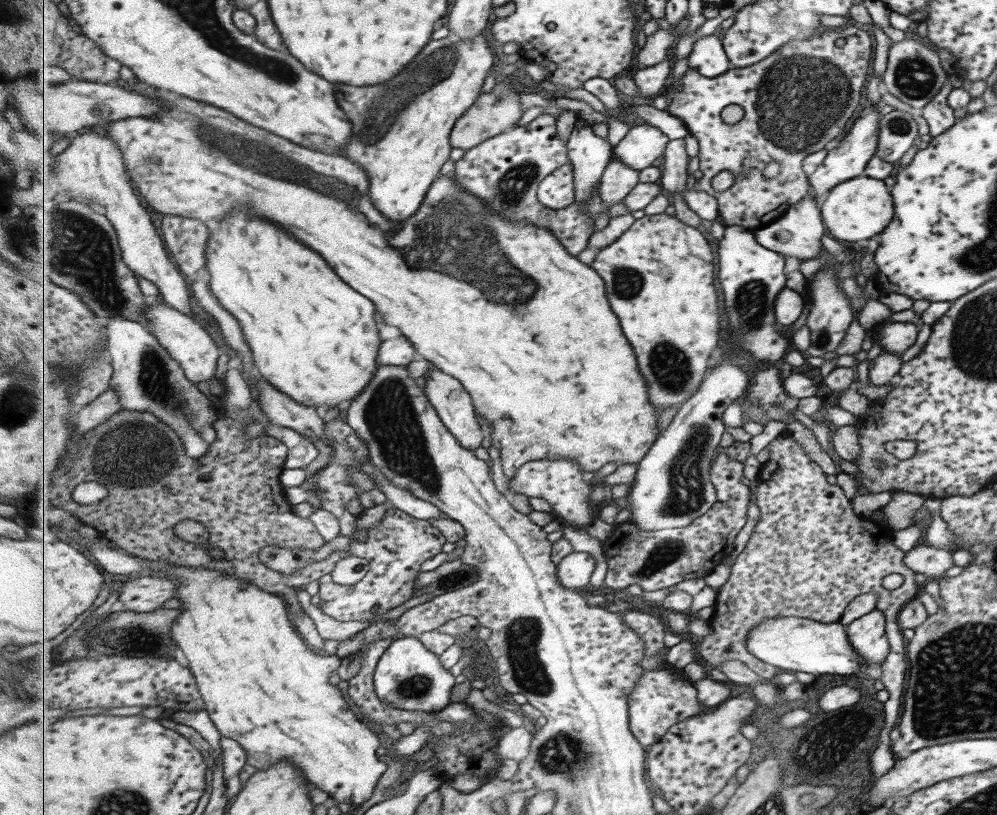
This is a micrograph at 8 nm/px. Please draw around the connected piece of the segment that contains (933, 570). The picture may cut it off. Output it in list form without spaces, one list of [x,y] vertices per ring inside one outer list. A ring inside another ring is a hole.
[[[917,545],[904,552],[904,565],[915,573],[923,574],[928,580],[940,579],[953,566],[949,551],[932,546]]]

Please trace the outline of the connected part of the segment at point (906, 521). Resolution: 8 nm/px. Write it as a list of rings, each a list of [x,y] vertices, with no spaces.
[[[905,491],[891,492],[891,500],[881,506],[888,526],[892,530],[903,530],[910,526],[910,520],[912,520],[915,511],[922,507],[924,499],[921,495]]]

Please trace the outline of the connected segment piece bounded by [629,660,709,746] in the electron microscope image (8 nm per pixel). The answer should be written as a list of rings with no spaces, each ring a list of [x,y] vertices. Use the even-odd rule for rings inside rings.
[[[662,660],[660,668],[644,672],[644,678],[640,678],[636,690],[632,692],[629,699],[631,729],[642,745],[657,744],[674,724],[709,710],[698,699],[695,683],[689,681],[683,672],[680,672],[681,669]]]

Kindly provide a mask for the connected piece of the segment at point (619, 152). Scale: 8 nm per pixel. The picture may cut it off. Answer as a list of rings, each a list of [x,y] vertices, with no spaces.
[[[649,124],[637,125],[613,148],[615,157],[619,157],[631,168],[642,171],[653,166],[655,160],[664,158],[670,136],[660,128]]]

